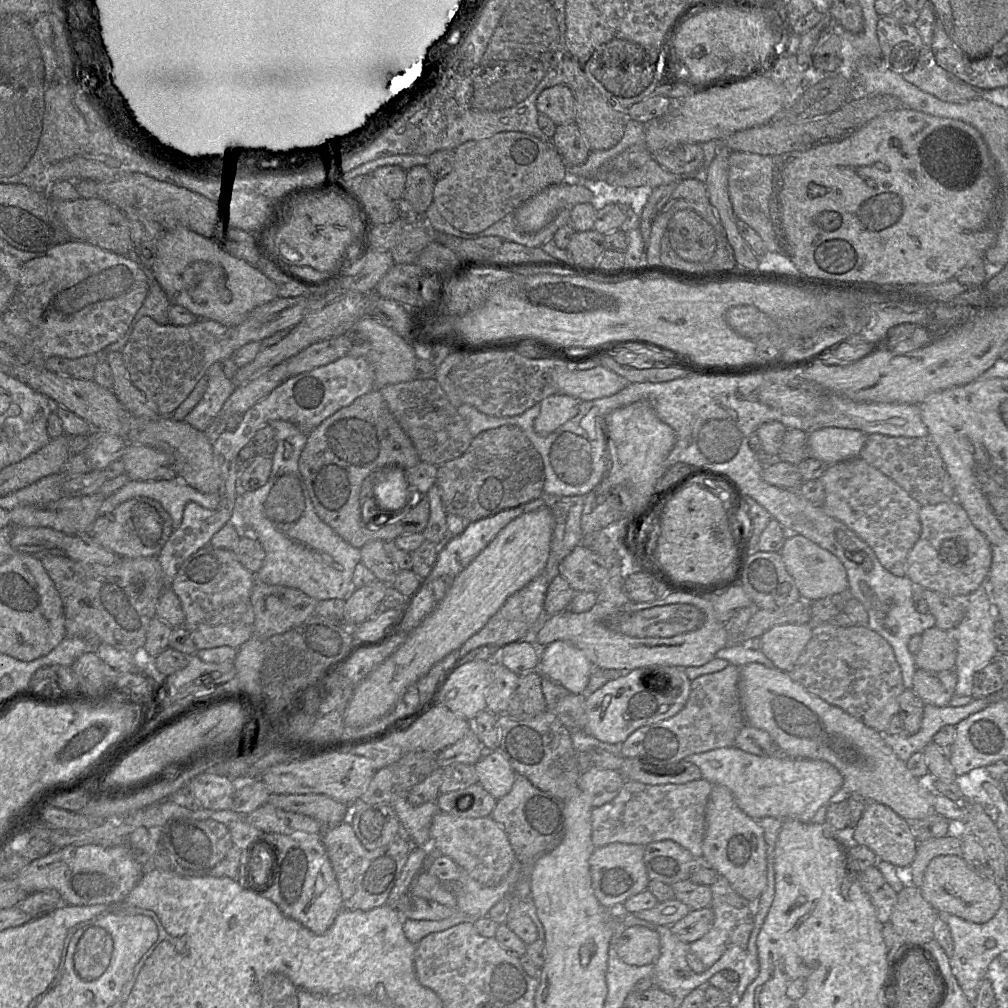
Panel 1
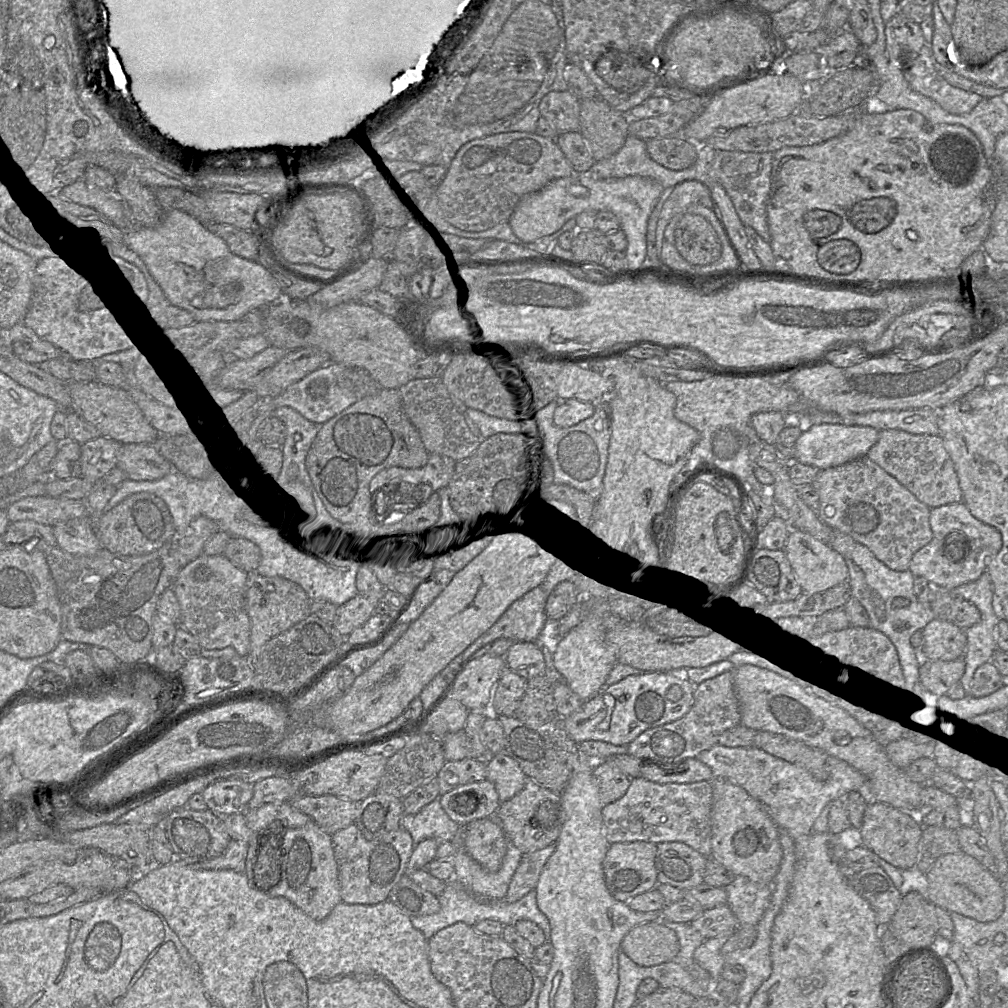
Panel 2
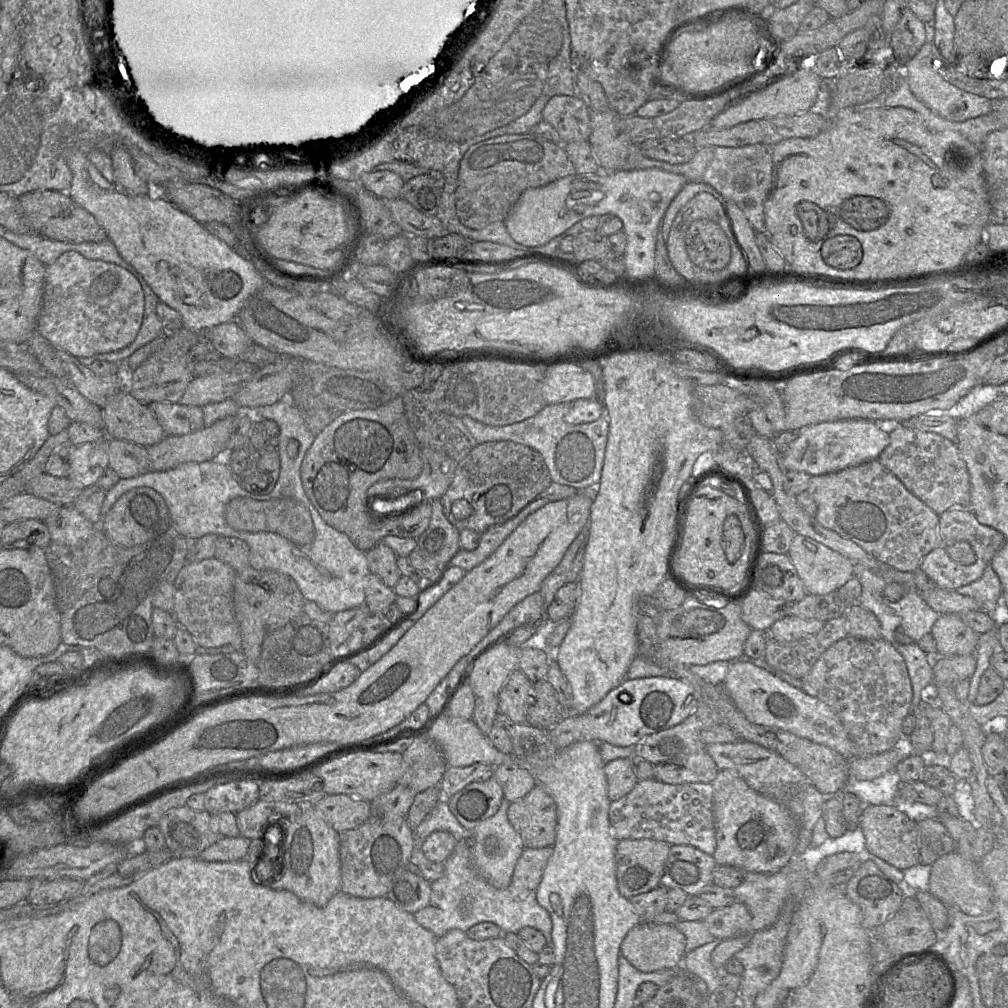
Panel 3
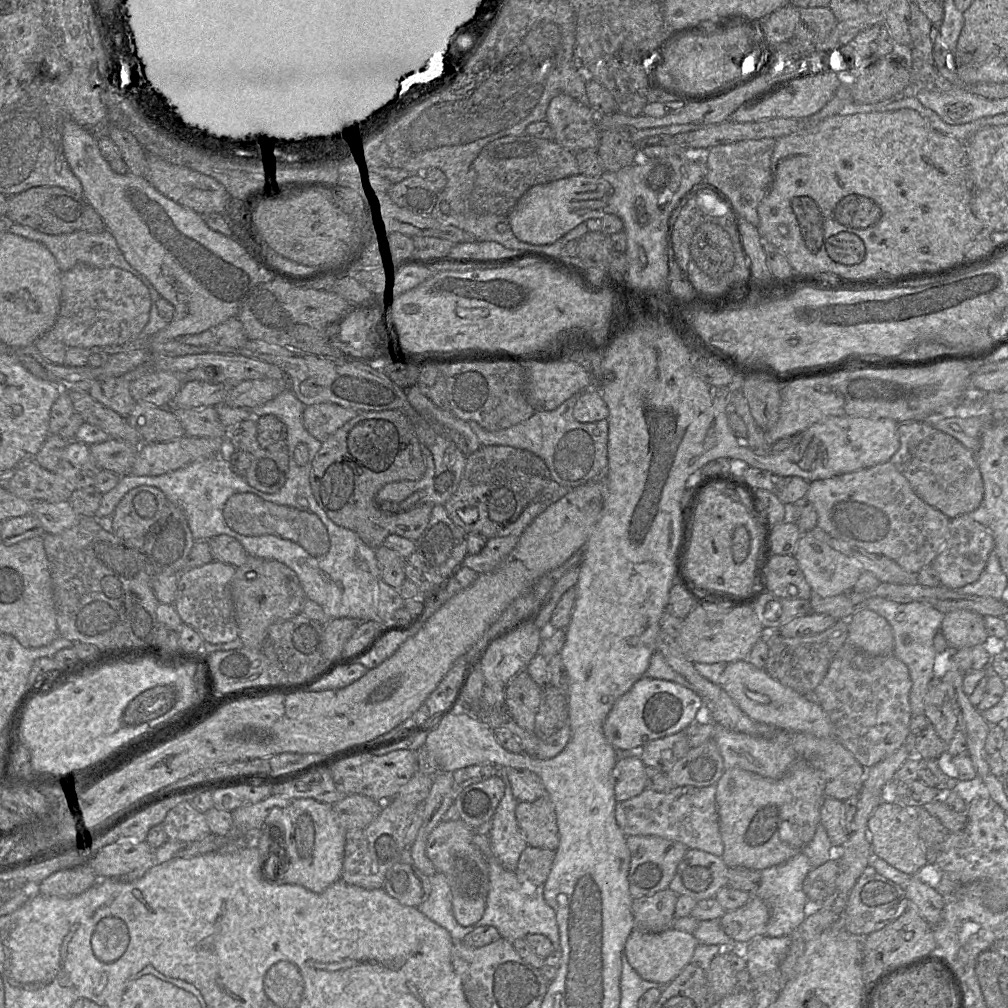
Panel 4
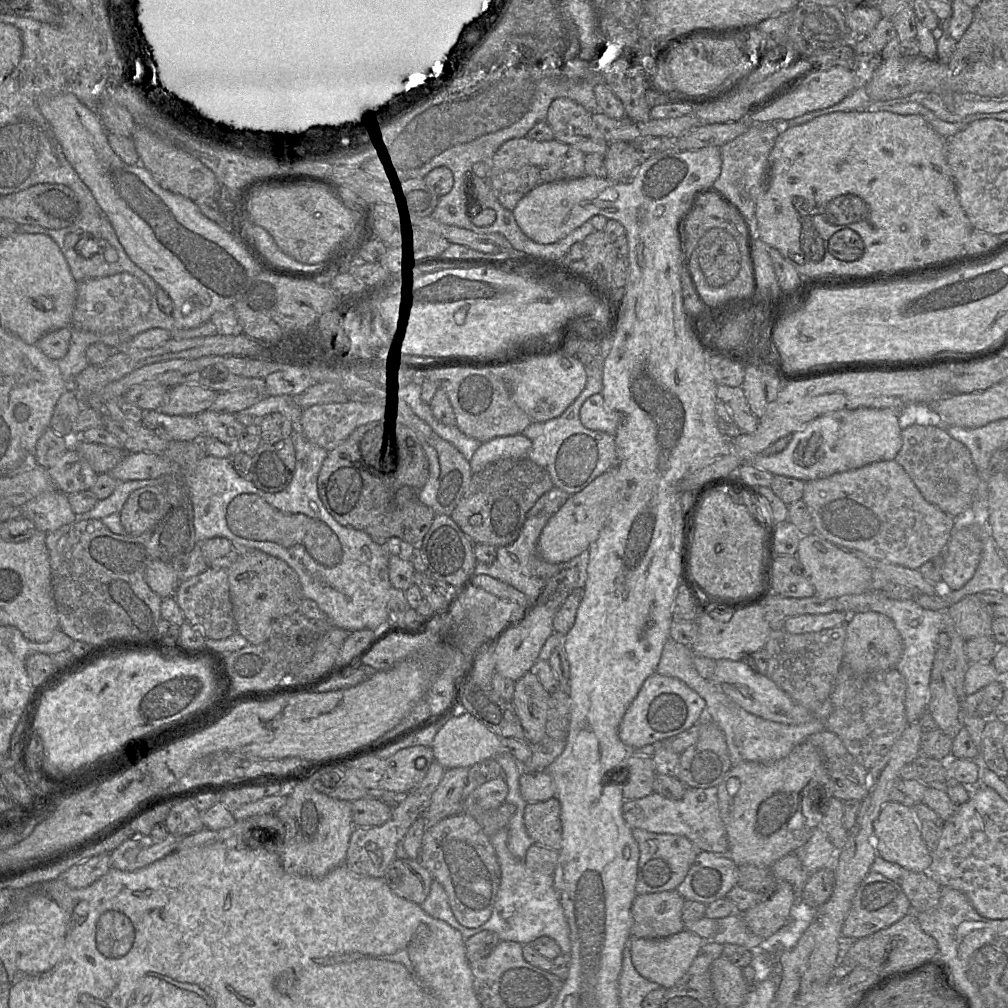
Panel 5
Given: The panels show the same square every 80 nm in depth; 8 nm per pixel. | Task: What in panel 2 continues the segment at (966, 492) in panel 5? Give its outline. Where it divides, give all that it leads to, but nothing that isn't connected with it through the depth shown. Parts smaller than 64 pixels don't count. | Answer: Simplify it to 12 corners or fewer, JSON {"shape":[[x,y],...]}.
{"shape":[[879,431],[865,457],[929,508],[963,502],[939,435]]}

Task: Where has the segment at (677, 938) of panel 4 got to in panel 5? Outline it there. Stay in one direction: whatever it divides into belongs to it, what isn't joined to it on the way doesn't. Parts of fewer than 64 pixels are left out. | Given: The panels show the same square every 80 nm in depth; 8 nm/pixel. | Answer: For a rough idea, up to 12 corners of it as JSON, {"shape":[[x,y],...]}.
{"shape":[[688,930],[631,939],[642,977],[670,989],[705,941]]}

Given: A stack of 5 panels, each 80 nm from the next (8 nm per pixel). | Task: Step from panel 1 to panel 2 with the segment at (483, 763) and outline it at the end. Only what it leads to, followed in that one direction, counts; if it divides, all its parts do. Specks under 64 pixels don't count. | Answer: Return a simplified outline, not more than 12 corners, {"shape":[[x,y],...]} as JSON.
{"shape":[[504,753],[487,757],[486,780],[500,803],[525,786],[519,764]]}

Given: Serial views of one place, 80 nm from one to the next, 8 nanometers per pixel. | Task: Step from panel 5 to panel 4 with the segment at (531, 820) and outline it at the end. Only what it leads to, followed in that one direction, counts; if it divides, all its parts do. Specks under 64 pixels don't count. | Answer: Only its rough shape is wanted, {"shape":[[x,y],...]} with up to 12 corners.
{"shape":[[548,796],[519,802],[528,846],[556,851],[557,817]]}

